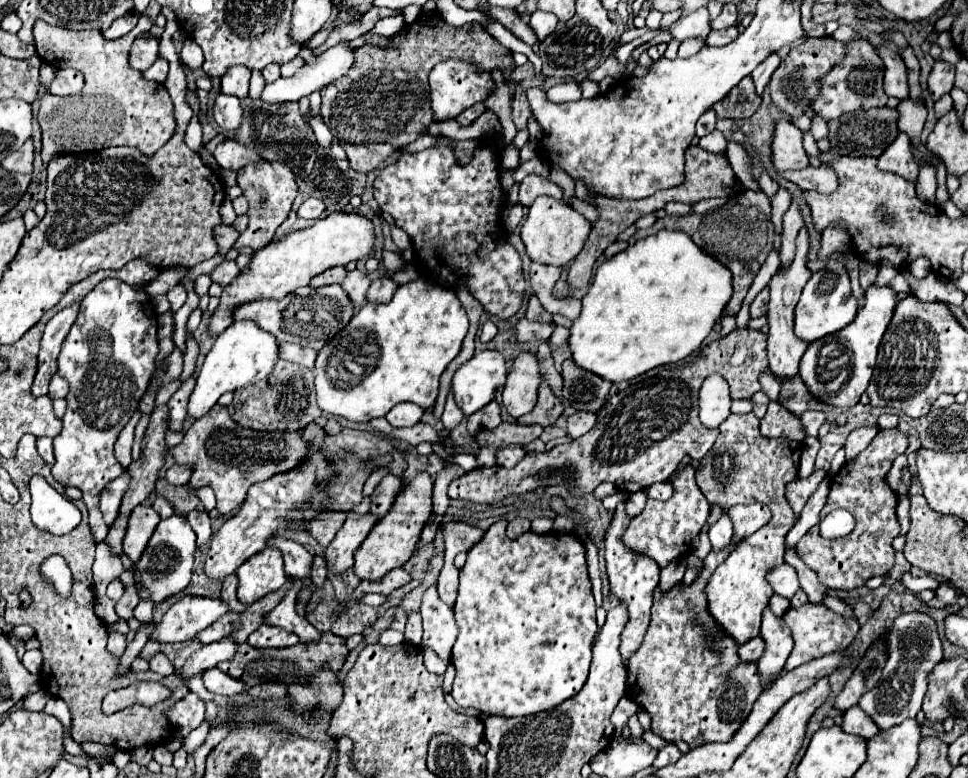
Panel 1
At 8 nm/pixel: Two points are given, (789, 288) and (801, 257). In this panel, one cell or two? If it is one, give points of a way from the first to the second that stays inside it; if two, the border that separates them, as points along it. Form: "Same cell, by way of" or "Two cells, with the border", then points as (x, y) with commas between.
Same cell, by way of (796, 273)

